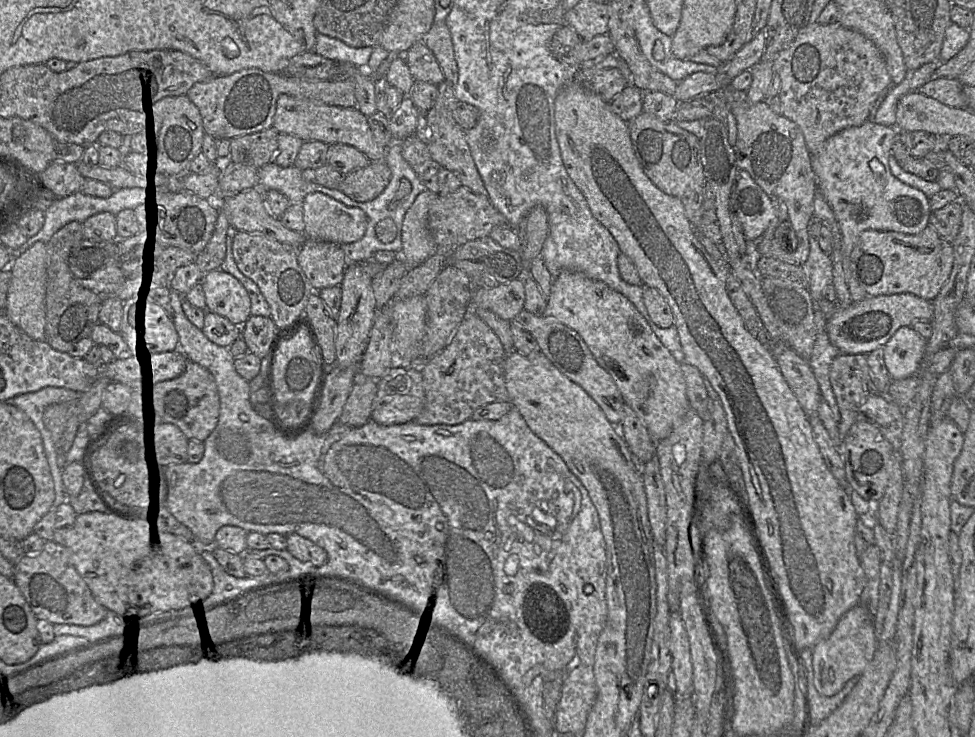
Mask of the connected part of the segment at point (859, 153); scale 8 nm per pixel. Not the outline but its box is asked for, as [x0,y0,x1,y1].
[811,119,929,302]

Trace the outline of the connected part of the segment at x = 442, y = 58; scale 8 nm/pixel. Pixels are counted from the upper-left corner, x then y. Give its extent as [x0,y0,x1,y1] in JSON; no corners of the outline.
[422,20,458,87]

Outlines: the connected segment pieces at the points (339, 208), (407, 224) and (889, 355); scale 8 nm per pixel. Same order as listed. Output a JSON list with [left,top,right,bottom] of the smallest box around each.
[[302,192,366,245],[399,189,437,270],[883,327,927,380]]

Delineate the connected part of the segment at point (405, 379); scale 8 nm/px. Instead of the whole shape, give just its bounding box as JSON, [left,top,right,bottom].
[370,367,426,426]

